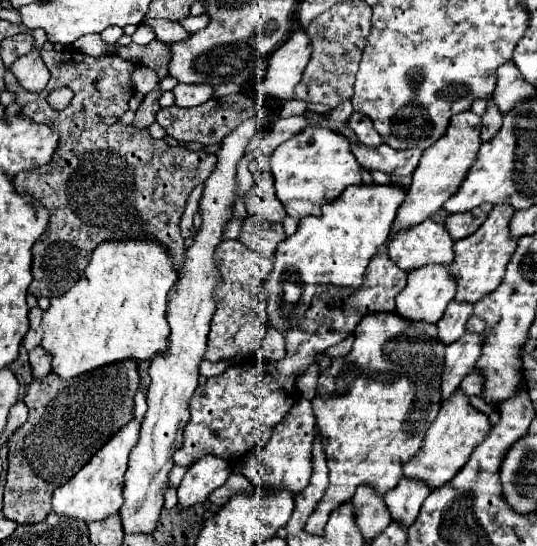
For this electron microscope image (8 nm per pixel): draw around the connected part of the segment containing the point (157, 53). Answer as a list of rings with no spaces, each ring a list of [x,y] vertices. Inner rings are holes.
[[[155,39],[146,46],[131,43],[125,47],[118,47],[116,53],[135,64],[143,63],[148,67],[152,67],[162,80],[168,75],[168,63],[170,63],[170,47],[168,45],[170,43]]]

